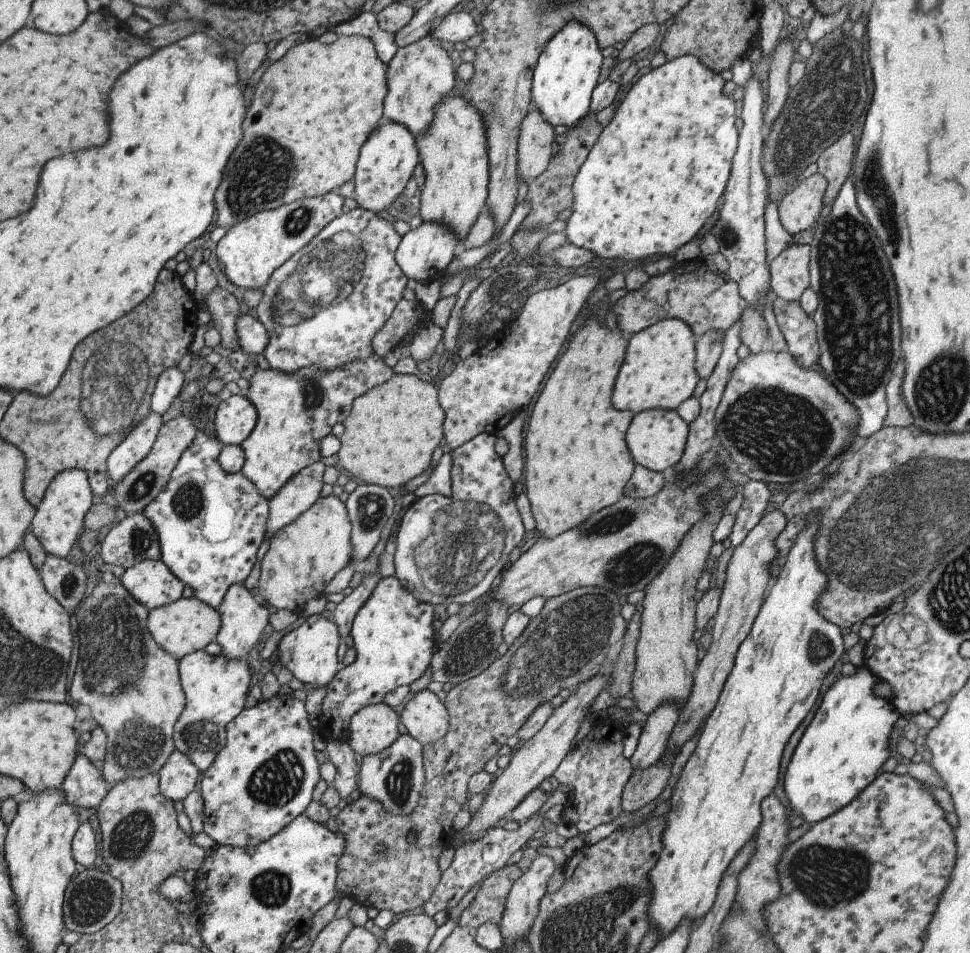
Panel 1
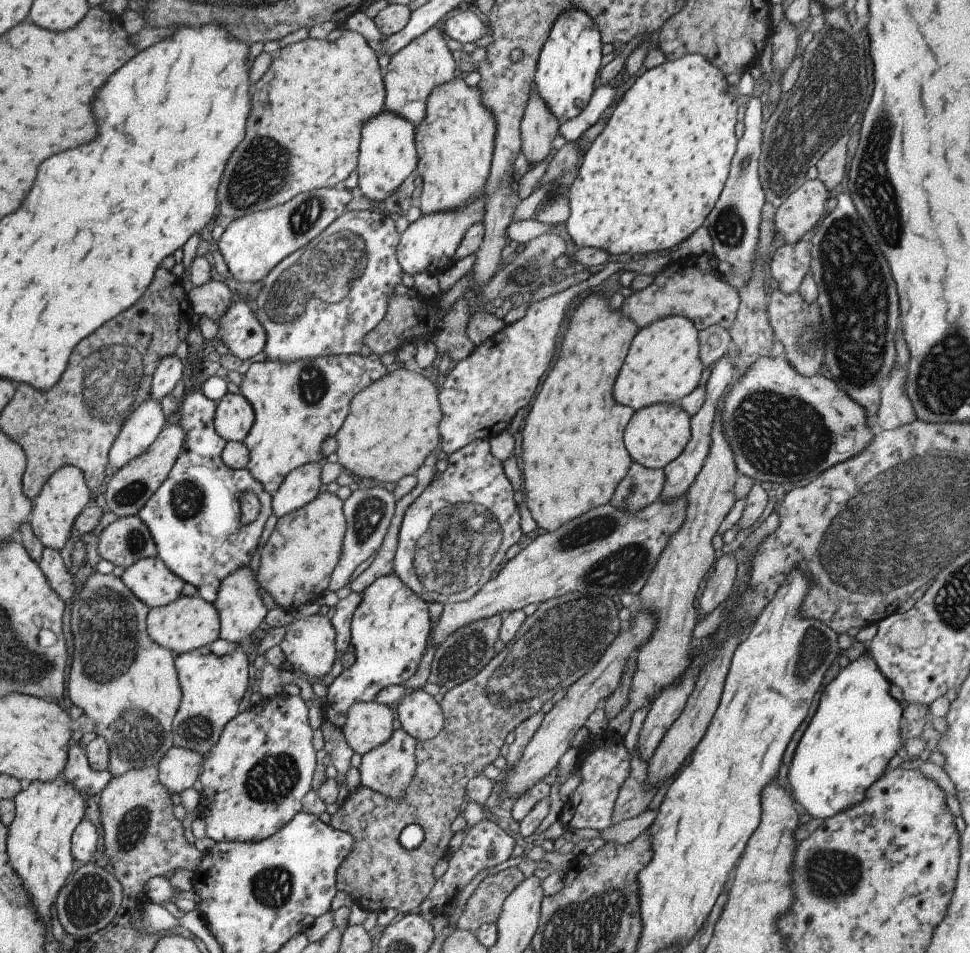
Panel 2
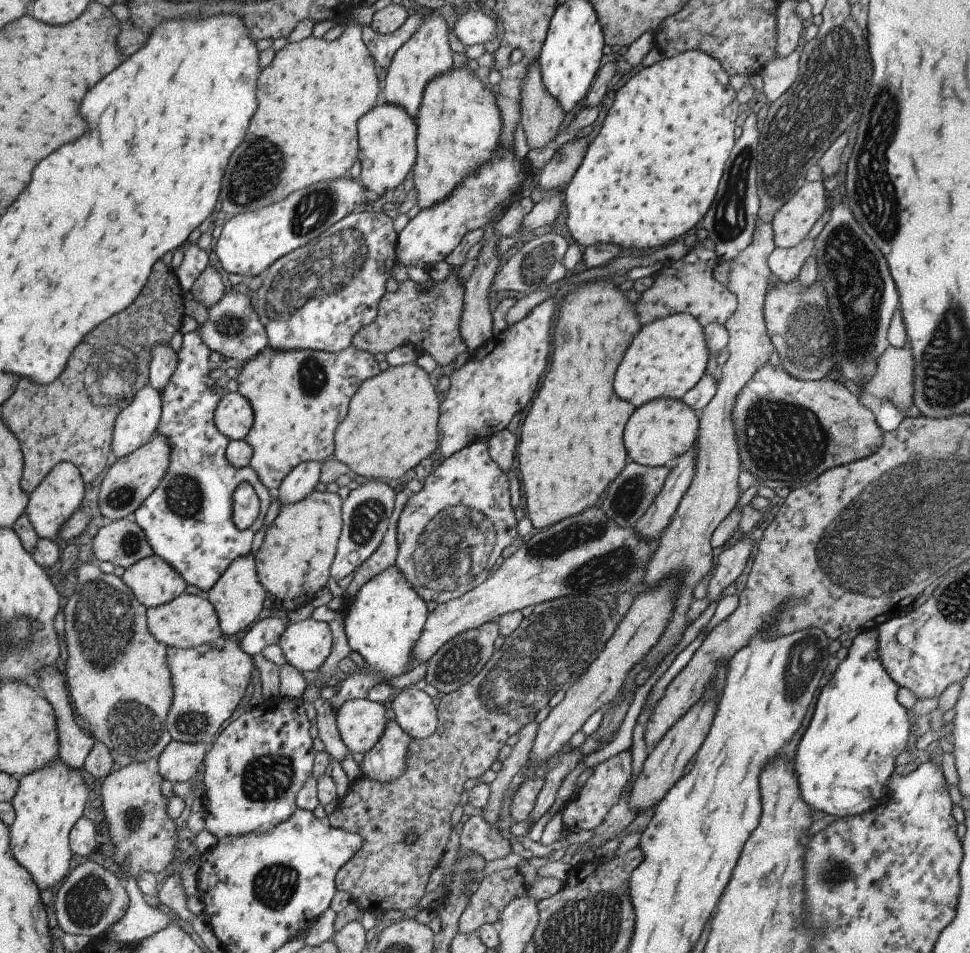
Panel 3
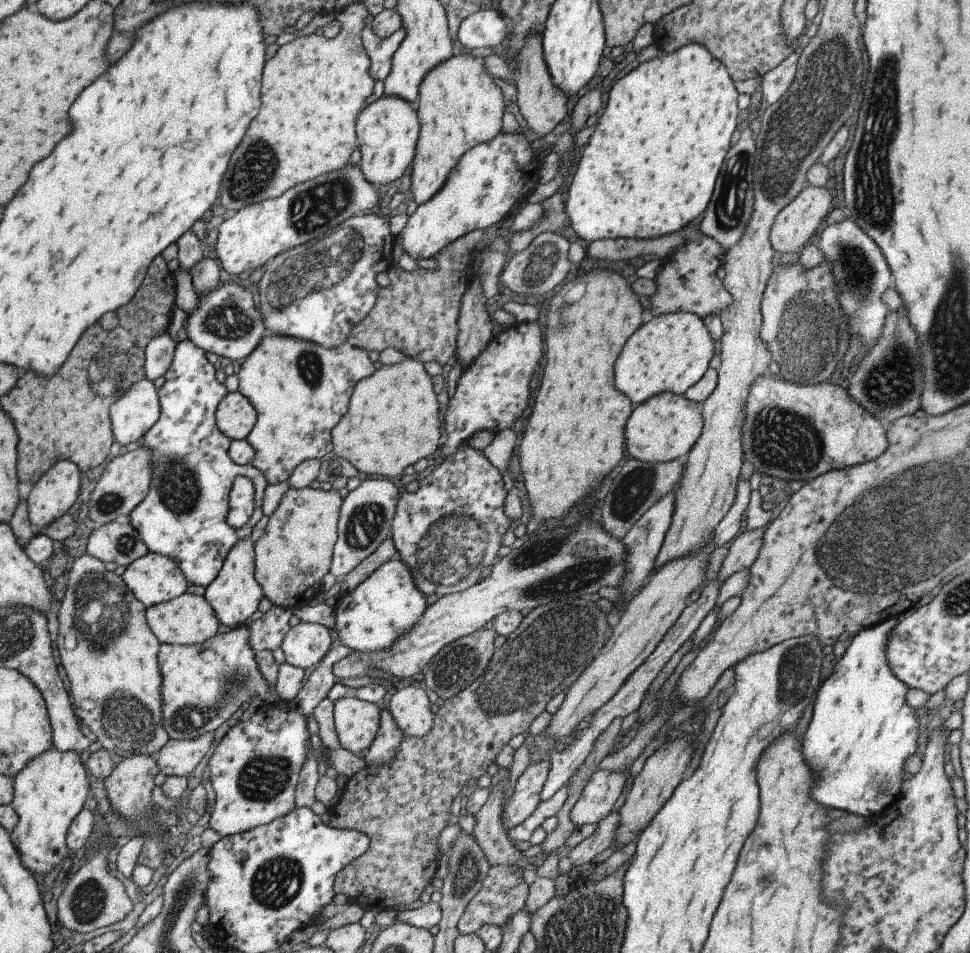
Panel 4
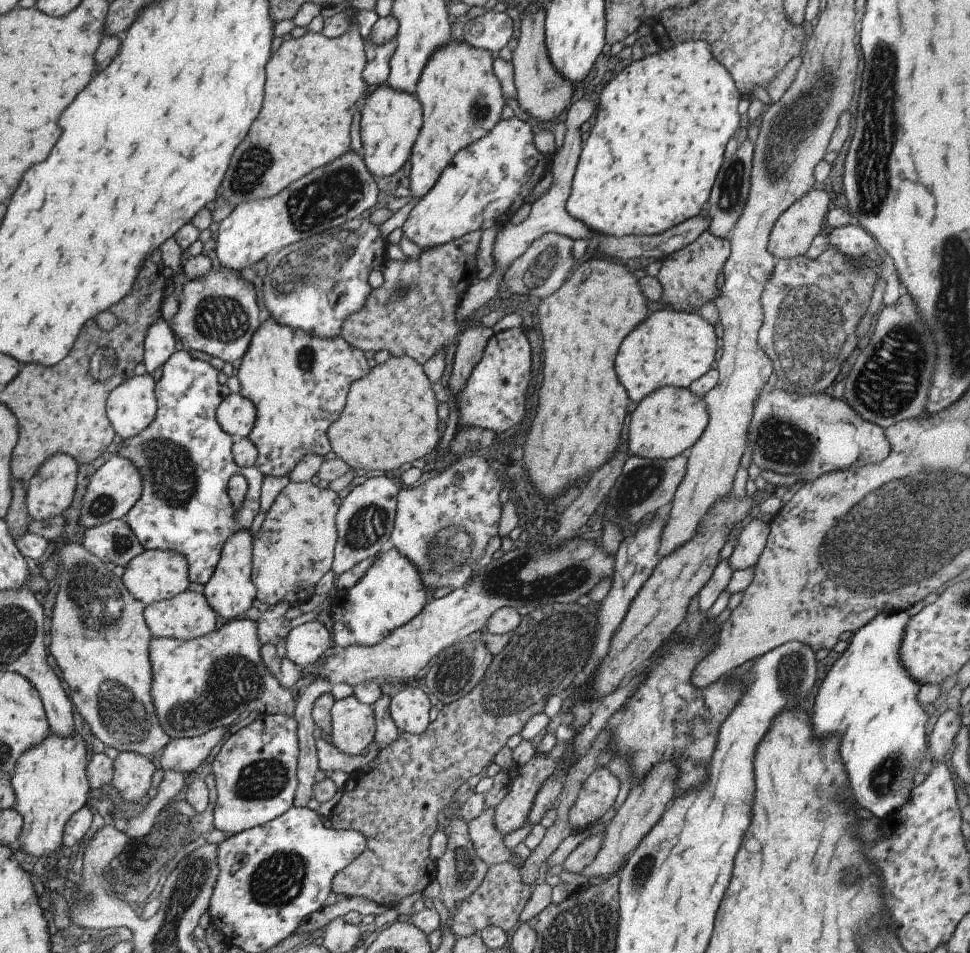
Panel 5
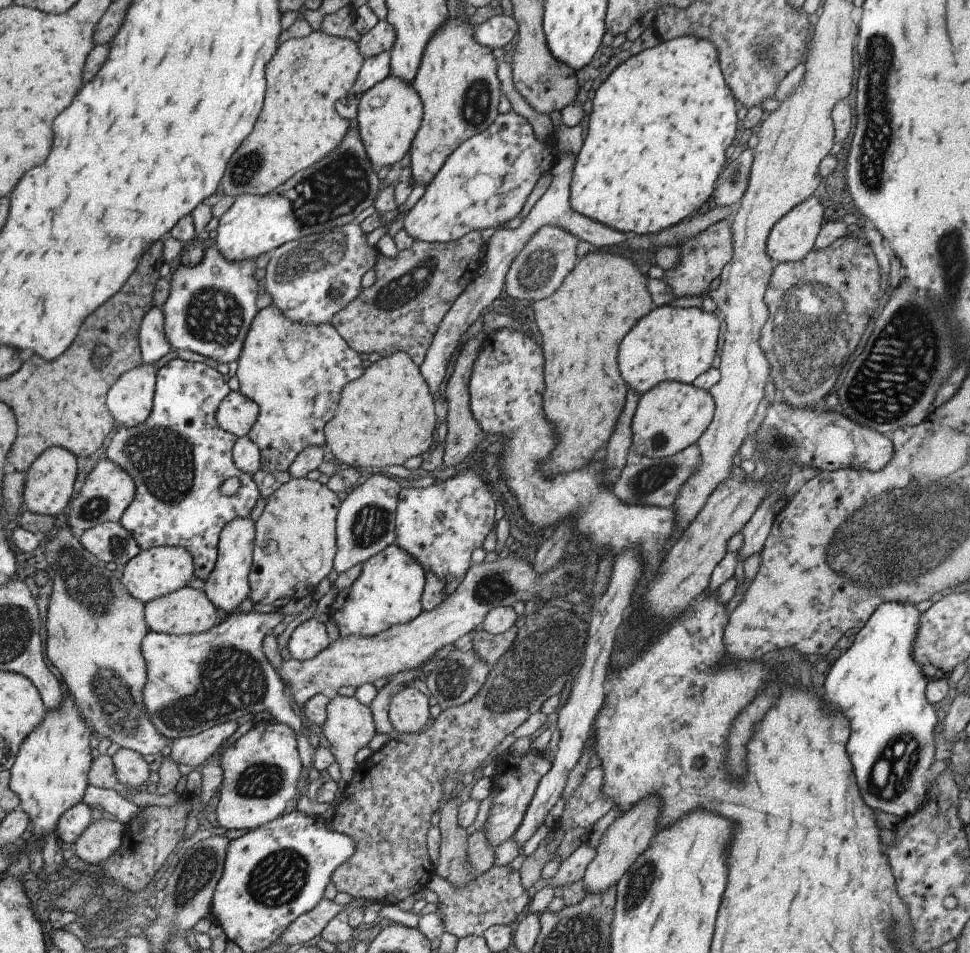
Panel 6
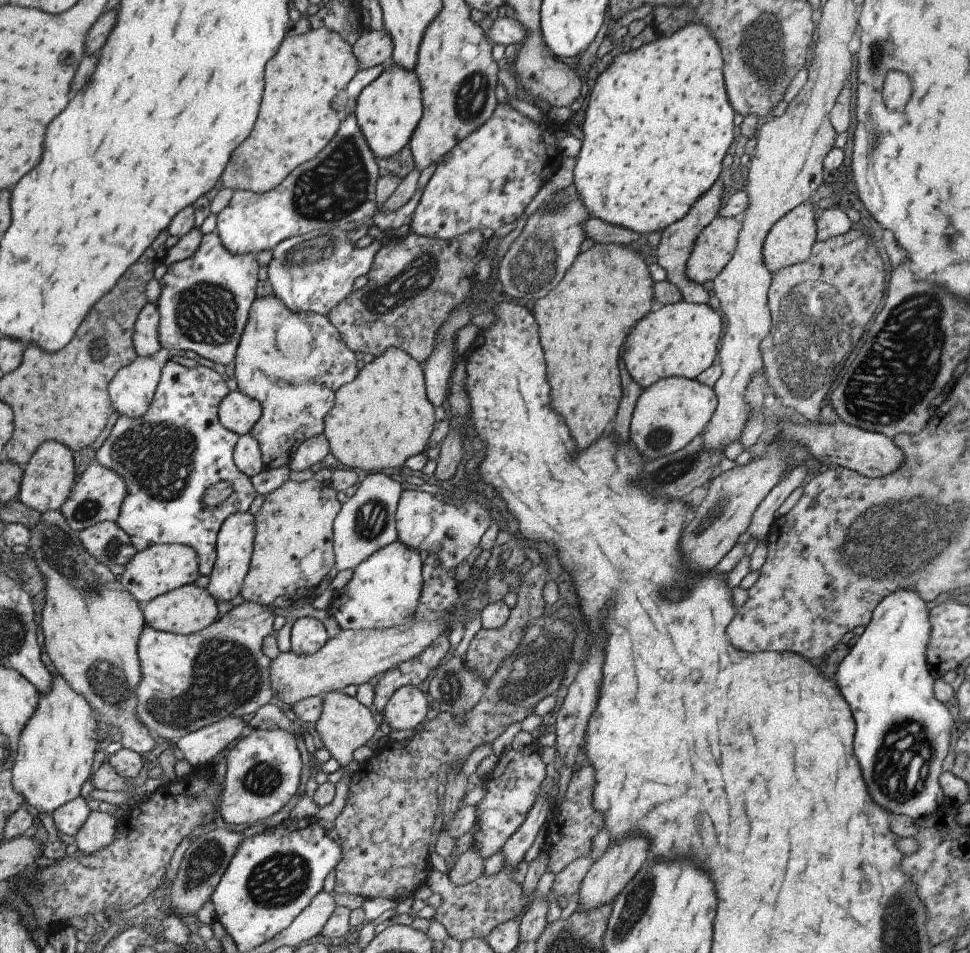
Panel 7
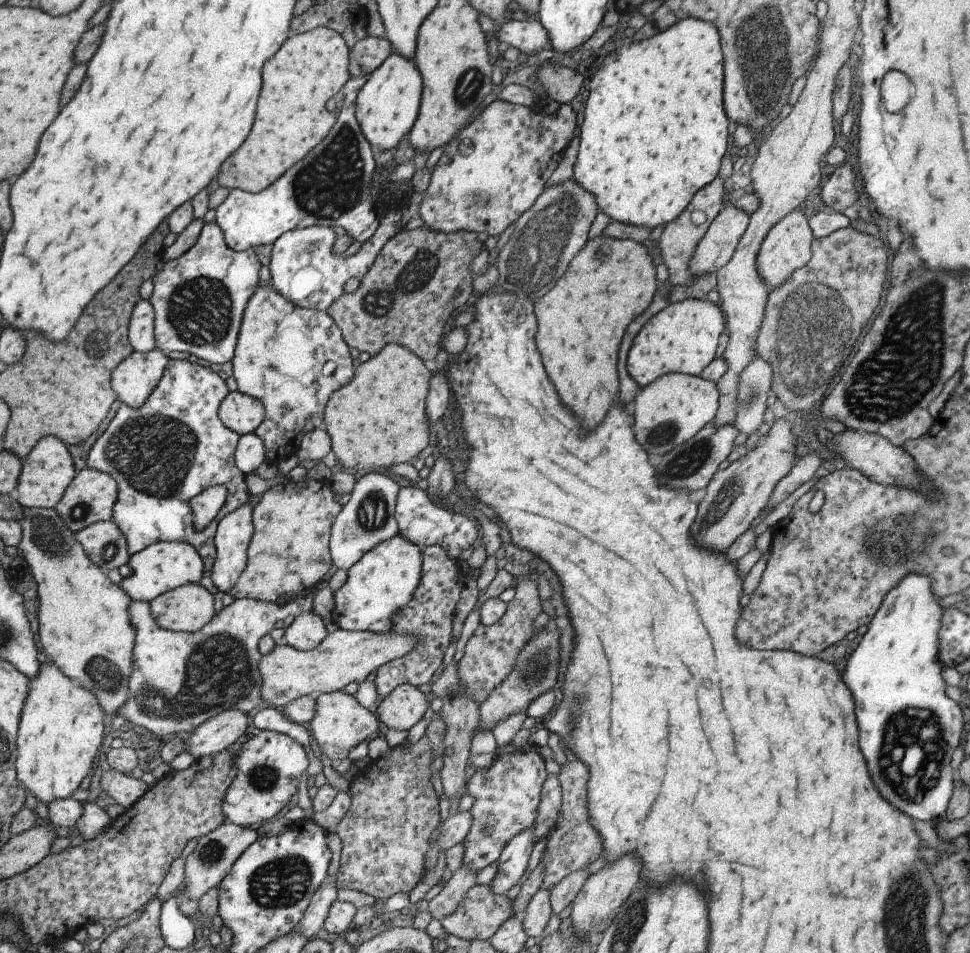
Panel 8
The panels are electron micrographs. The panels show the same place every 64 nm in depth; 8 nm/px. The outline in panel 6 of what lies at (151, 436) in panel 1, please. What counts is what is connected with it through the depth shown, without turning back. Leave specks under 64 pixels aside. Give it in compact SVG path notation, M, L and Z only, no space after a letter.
M142 363L121 374L107 392L107 405L120 428L129 429L147 420L151 413L157 370L153 364Z

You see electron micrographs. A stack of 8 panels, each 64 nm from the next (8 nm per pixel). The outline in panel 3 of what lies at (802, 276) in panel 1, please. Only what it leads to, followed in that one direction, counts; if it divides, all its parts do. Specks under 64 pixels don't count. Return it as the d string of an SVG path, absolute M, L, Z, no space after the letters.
M806 238L798 246L781 249L776 247L768 257L772 277L790 282L799 276L804 261L814 254L815 239Z

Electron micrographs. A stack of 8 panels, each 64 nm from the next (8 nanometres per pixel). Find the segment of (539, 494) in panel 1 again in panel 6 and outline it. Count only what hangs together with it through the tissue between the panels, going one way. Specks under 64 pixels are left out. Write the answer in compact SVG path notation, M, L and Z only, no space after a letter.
M588 252L552 296L530 305L529 310L536 312L546 356L544 412L556 424L560 438L552 458L542 468L548 476L586 466L590 456L610 438L626 400L626 384L616 362L618 348L628 330L652 310L646 280L630 258L610 252Z

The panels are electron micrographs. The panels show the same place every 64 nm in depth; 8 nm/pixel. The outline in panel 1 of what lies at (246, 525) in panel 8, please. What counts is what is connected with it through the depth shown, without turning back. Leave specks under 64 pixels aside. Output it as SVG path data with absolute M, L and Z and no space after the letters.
M236 583L228 587L218 612L220 613L221 627L216 641L222 647L222 655L232 660L244 659L247 661L248 653L258 643L266 625L269 624L271 613L268 611L268 607L257 598L255 591L249 590L242 583Z

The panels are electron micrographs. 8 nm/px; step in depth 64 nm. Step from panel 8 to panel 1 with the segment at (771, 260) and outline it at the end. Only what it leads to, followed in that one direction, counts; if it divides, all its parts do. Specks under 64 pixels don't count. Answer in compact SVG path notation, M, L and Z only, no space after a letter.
M820 172L800 182L779 202L779 219L792 236L814 227L821 219L828 183Z

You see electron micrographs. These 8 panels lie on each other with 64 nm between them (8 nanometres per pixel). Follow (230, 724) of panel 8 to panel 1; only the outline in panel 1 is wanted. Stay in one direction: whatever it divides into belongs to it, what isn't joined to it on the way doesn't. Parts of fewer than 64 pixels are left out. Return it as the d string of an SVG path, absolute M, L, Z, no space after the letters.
M176 748L158 773L160 792L173 802L198 789L201 776L199 768Z

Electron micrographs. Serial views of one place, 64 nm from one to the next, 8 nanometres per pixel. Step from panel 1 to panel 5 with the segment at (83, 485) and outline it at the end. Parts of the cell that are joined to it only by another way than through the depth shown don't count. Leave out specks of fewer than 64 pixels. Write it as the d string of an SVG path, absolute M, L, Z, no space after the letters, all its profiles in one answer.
M51 454L29 480L26 502L30 519L62 514L74 500L78 471L78 463L69 454Z

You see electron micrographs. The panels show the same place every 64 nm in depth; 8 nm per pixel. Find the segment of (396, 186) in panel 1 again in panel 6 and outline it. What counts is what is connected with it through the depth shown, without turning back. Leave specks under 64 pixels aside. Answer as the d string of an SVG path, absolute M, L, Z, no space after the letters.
M392 74L383 81L374 83L358 100L354 120L369 159L374 169L380 173L386 166L400 161L411 147L412 139L423 121L423 102L408 81Z

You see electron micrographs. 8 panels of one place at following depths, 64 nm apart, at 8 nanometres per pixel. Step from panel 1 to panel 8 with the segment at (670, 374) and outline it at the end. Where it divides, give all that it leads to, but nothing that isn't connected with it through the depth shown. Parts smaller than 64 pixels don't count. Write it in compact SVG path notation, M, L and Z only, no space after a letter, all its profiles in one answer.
M682 298L681 301L670 304L670 308L652 316L634 338L626 358L628 374L640 386L648 386L652 380L668 373L699 375L721 351L718 338L726 328L724 319L721 308L707 298Z

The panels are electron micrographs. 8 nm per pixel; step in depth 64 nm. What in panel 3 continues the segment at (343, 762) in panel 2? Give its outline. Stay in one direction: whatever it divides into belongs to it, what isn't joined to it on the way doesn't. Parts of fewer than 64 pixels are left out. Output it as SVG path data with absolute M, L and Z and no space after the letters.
M322 697L316 699L314 706L317 714L316 726L319 730L319 737L324 742L328 754L334 756L341 763L349 750L342 742L335 719L335 710L330 700L325 700Z

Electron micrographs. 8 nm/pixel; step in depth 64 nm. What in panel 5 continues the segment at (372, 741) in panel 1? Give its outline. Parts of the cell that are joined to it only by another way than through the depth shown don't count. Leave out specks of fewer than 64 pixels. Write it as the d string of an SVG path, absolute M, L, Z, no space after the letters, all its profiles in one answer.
M354 695L335 700L331 708L329 740L340 752L360 755L375 740L373 706L360 702Z

